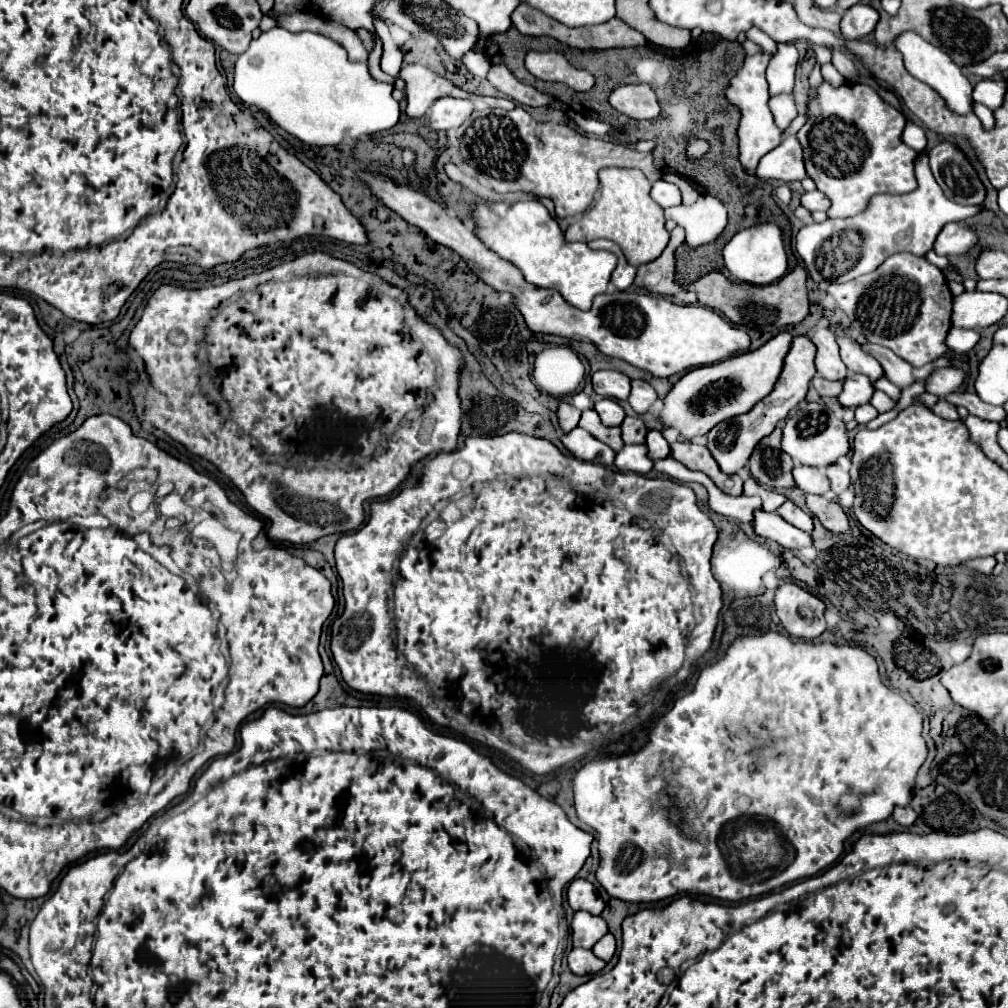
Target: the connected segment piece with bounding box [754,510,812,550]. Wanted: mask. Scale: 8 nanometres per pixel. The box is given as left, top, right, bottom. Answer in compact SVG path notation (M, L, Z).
M764 510L754 514L754 530L764 540L772 540L786 550L800 550L800 548L812 546L810 534L804 534L802 530L794 528L778 514L768 514Z

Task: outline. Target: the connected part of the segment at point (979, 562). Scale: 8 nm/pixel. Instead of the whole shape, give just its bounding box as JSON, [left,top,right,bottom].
[966,556,996,574]

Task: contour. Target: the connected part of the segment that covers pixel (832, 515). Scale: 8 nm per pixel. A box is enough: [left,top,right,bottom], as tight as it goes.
[806,494,850,534]

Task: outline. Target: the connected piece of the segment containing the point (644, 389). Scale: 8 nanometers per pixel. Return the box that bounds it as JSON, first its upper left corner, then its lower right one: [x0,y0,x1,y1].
[628,380,658,414]

